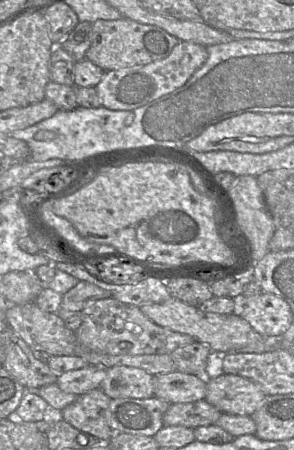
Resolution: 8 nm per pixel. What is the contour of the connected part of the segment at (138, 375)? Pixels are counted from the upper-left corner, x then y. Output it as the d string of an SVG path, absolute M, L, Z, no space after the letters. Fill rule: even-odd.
M113 366L106 369L100 388L110 399L147 399L155 394L155 376L136 367Z

